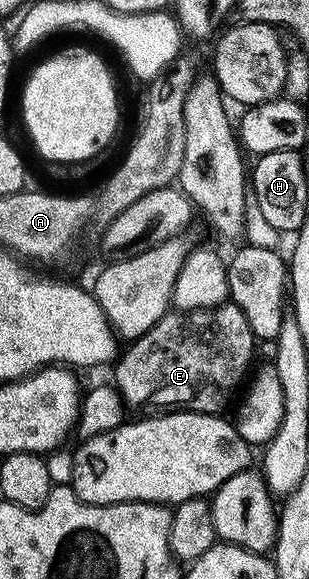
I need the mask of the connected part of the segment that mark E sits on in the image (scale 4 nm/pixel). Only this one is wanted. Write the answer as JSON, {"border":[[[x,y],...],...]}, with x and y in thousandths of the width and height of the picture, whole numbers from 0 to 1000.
{"border":[[[735,522],[709,532],[663,532],[631,539],[553,535],[518,549],[518,556],[505,556],[505,563],[492,563],[492,570],[405,596],[401,606],[366,630],[372,636],[362,661],[395,684],[398,698],[421,708],[586,708],[699,718],[728,713],[744,689],[757,682],[761,689],[799,661],[819,622],[828,622],[828,582],[777,528]]]}

